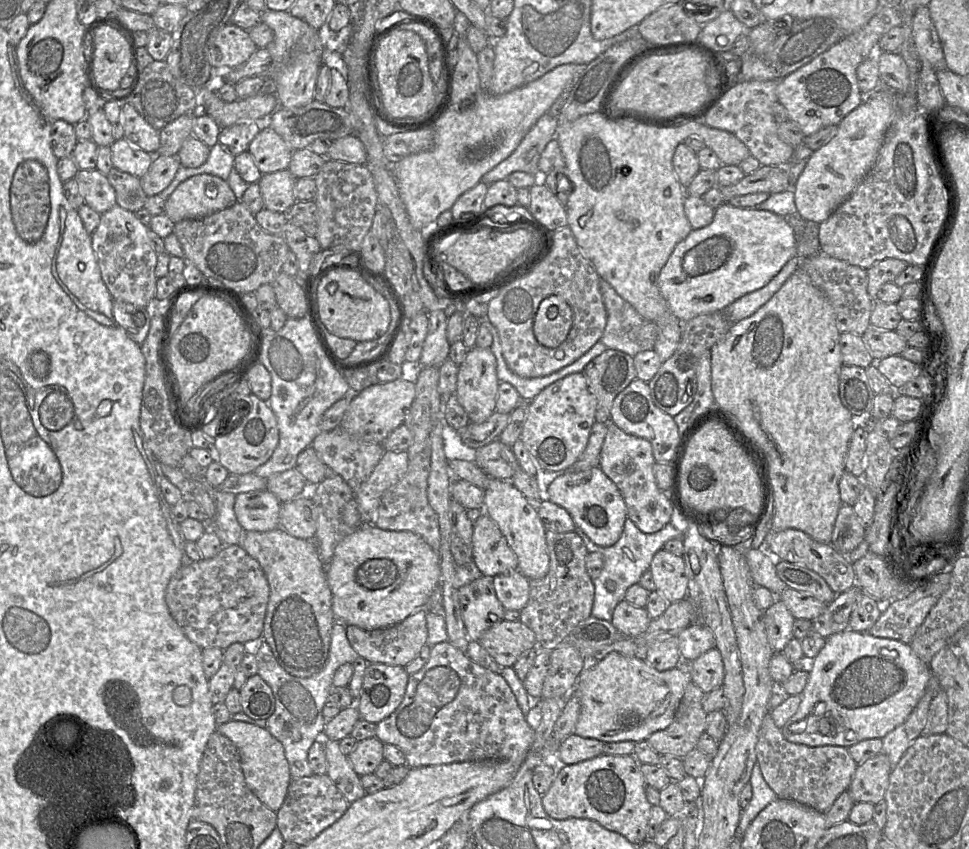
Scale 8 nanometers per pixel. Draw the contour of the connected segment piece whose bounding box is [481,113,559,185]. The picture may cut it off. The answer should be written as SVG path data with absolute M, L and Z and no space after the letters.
M549 113L542 115L509 157L485 173L481 182L489 185L506 179L516 171L541 176L538 162L546 145L555 138L559 121Z

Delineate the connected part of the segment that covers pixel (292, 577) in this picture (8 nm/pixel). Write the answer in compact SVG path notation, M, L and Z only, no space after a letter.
M282 528L267 532L244 531L240 545L261 566L270 596L263 636L279 665L290 675L311 677L320 672L328 659L336 617L332 592L314 541L295 538Z

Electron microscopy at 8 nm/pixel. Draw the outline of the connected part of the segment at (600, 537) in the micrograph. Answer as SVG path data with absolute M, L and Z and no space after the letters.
M600 467L580 472L564 472L557 476L547 489L547 498L567 510L577 527L595 544L609 547L621 537L628 517L627 507L616 484Z

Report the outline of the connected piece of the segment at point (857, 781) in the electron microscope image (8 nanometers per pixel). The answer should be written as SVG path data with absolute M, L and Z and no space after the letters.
M882 752L859 764L847 790L853 801L873 805L883 801L892 769L888 757Z

